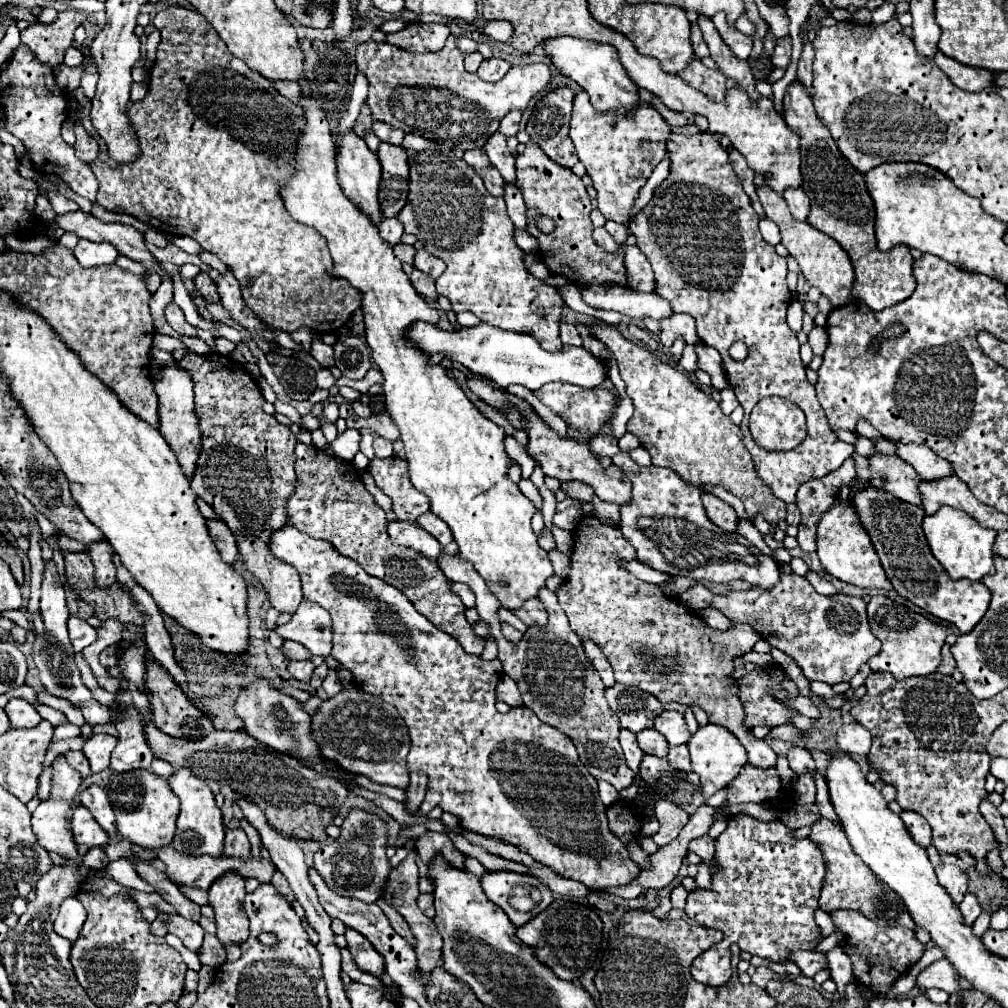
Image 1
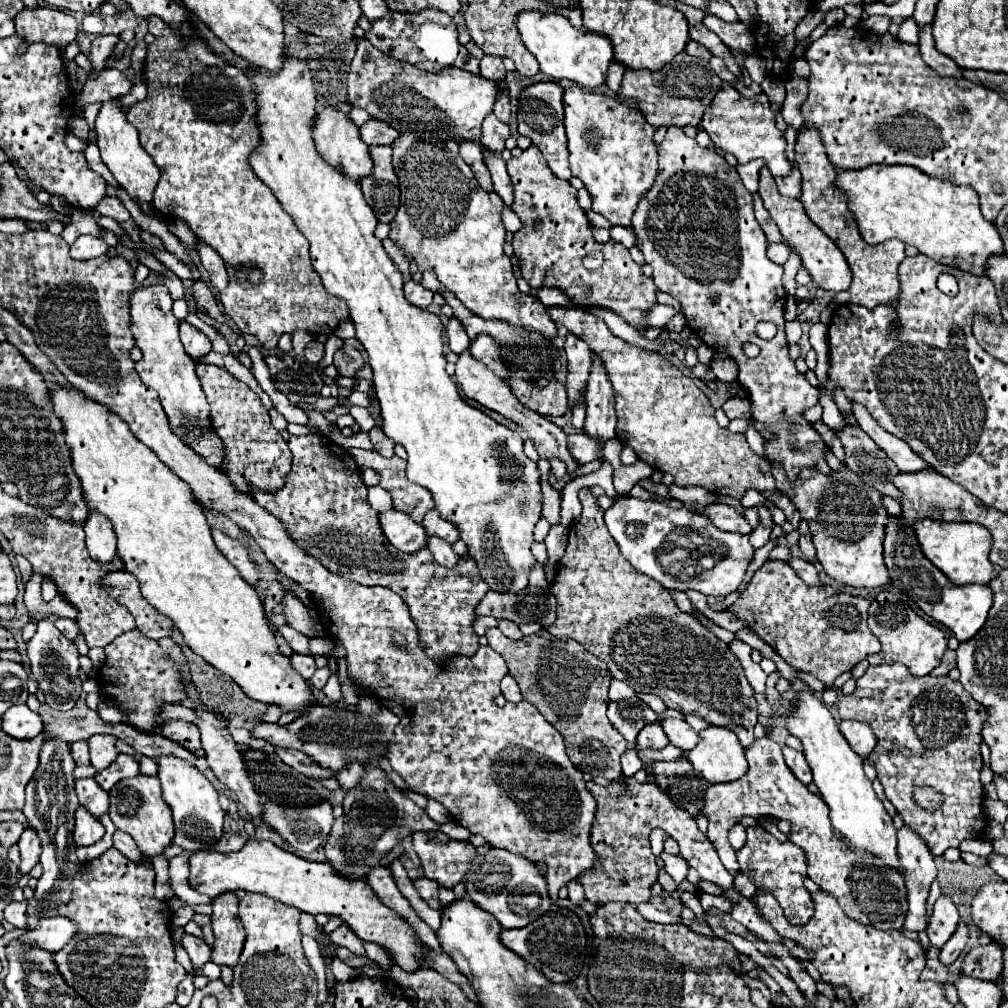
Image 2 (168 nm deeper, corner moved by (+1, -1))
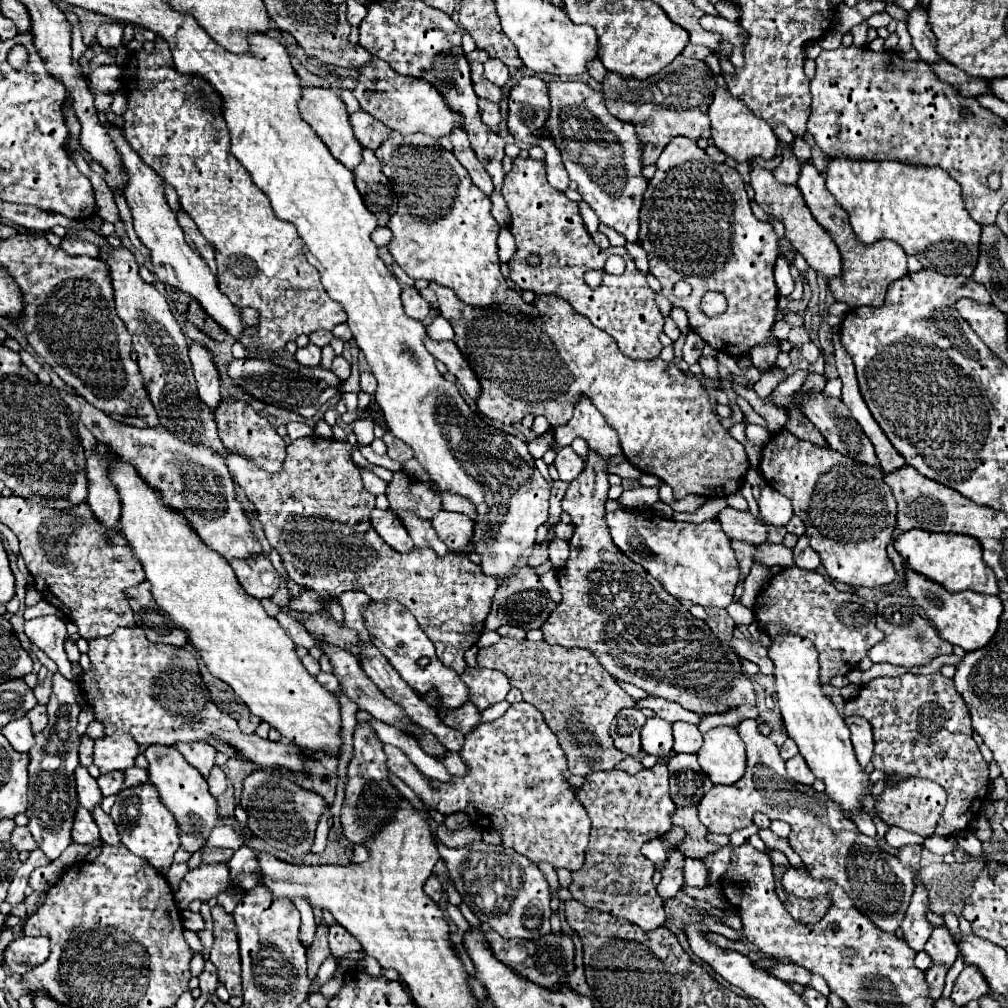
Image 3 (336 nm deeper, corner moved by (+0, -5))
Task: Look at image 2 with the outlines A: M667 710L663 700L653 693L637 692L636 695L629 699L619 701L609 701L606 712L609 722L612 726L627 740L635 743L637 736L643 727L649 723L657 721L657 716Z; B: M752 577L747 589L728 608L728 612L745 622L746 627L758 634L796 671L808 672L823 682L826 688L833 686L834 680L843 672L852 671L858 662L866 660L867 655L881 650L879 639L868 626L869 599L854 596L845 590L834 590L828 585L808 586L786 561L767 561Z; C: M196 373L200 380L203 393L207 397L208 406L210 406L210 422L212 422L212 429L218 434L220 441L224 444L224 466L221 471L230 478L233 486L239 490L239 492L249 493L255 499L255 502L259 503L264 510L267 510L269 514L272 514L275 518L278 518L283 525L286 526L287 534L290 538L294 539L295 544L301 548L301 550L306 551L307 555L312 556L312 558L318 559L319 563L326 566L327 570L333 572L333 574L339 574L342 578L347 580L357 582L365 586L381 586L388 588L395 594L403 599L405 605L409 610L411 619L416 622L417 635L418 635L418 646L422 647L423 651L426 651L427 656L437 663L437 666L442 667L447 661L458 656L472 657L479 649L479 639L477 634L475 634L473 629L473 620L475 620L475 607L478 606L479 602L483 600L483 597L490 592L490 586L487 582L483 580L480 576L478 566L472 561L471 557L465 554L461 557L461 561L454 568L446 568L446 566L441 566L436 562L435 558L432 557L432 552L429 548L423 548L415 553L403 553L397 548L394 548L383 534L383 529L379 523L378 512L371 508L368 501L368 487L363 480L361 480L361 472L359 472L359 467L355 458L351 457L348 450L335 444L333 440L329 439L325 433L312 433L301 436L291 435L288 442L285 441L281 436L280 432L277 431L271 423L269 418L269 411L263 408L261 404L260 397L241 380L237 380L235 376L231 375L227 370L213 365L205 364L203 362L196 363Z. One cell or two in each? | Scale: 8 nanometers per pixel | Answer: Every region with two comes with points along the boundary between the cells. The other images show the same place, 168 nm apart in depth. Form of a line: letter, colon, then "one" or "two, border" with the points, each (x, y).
A: two, border (636, 694), (646, 704), (657, 715)
B: one
C: two, border (288, 442), (291, 467), (282, 486), (273, 491), (253, 488), (248, 492)

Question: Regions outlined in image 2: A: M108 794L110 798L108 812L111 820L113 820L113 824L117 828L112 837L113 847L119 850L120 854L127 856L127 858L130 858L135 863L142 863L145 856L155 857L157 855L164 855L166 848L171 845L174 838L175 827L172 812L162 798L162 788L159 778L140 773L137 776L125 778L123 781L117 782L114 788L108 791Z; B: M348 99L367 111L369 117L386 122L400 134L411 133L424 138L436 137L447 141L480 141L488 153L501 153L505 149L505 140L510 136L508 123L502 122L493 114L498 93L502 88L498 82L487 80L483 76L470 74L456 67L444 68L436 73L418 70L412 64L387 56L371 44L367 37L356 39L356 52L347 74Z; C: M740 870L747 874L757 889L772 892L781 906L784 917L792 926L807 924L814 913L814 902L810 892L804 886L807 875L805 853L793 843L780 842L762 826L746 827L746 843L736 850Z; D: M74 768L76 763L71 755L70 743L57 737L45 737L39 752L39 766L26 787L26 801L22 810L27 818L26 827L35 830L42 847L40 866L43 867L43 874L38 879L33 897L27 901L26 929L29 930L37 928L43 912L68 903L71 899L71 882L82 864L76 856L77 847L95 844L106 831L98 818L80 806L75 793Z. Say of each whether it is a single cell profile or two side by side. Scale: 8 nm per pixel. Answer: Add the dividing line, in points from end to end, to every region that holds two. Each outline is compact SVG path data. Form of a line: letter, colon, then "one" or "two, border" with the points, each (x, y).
A: two, border (117, 829), (121, 829), (132, 837), (143, 857)
B: two, border (491, 113), (481, 122), (480, 140)
C: one
D: two, border (79, 805), (74, 812), (72, 830), (72, 840), (78, 846)

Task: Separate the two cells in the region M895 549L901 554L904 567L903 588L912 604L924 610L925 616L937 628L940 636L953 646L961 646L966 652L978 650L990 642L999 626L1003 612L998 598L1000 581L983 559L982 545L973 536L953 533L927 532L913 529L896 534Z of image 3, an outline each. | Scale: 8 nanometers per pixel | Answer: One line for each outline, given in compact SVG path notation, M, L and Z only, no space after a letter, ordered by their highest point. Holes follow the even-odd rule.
M913 529L898 532L895 538L895 549L912 570L942 584L949 592L971 590L993 596L1000 593L1000 581L984 562L982 545L973 536Z
M903 563L903 588L912 604L924 610L925 616L937 628L940 636L953 646L961 646L966 652L978 650L990 642L999 626L999 618L1003 612L1002 601L997 596L981 594L971 590L963 592L949 592L938 582L912 570Z

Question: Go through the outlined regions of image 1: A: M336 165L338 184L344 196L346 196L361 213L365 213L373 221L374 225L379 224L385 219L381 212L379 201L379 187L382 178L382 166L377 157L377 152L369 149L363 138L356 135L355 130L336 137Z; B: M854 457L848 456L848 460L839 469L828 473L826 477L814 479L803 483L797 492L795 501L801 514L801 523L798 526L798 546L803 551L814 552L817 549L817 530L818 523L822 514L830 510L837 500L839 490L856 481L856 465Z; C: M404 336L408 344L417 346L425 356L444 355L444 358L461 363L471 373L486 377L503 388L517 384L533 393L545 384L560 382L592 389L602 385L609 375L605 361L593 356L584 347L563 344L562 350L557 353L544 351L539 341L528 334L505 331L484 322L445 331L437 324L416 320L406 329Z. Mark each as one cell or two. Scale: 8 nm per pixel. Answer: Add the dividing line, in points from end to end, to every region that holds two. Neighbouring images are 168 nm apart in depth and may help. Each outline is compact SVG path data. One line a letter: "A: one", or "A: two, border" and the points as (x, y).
A: one
B: one
C: one

